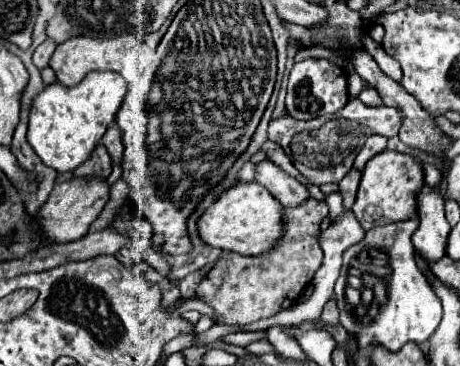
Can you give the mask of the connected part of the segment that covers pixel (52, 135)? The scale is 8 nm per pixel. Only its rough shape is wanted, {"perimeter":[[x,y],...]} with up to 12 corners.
{"perimeter":[[91,71],[45,85],[29,109],[29,145],[73,171],[115,119],[125,81]]}

